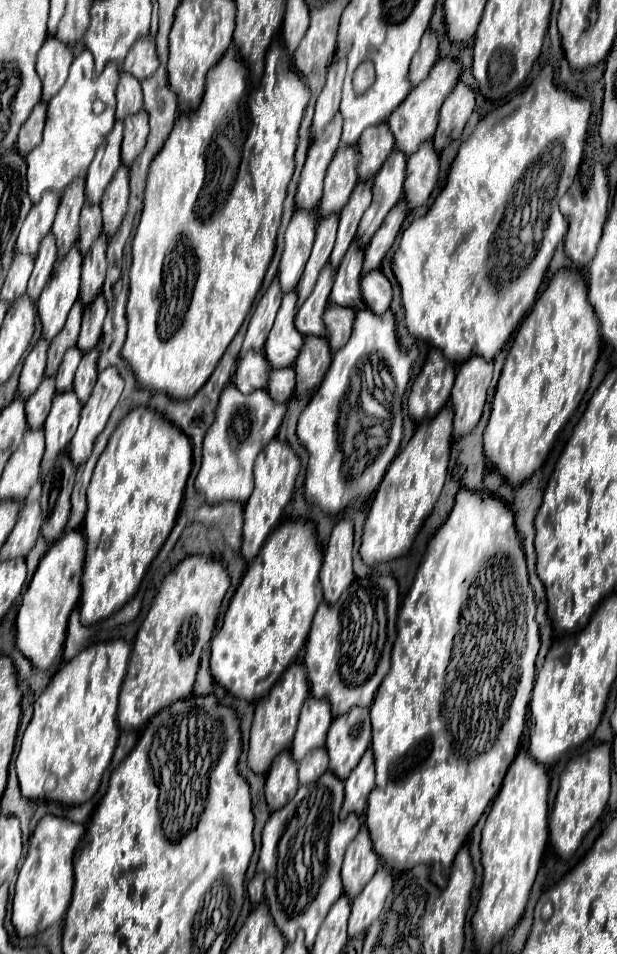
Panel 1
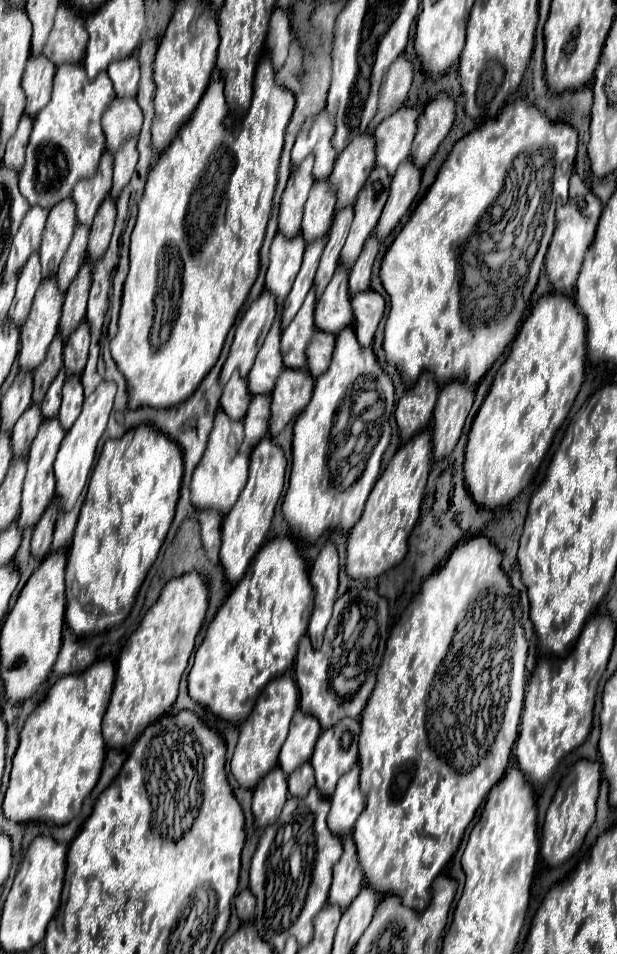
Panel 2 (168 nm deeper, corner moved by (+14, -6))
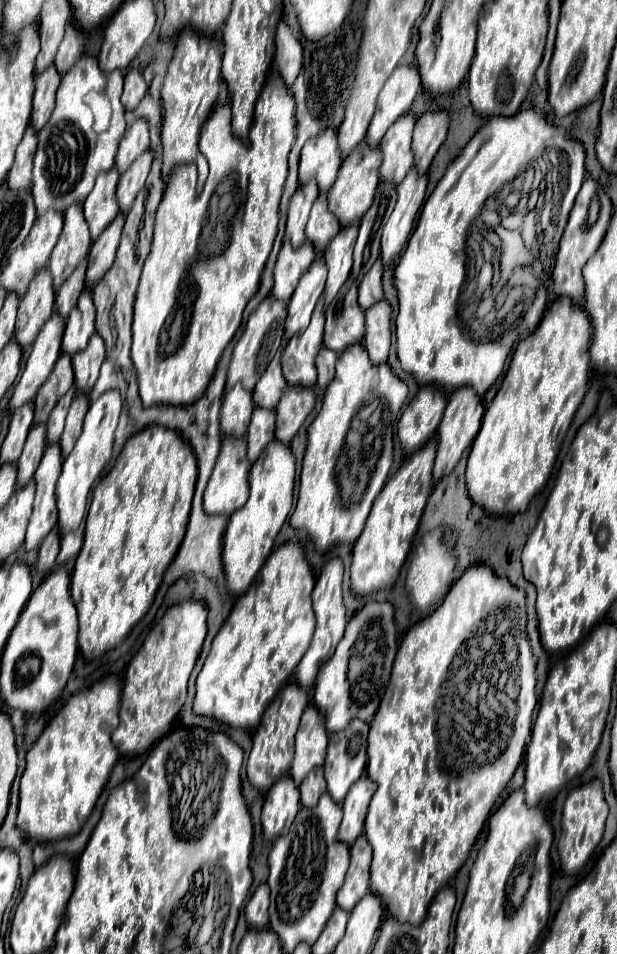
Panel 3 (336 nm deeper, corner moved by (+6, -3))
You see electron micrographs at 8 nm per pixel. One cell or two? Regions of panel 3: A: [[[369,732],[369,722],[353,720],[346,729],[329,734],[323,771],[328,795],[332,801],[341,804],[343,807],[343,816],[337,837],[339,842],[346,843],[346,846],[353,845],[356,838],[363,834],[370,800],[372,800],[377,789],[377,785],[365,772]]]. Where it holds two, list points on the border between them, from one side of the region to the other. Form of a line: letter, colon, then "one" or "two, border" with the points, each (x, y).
A: two, border (364, 772), (349, 787), (341, 803)

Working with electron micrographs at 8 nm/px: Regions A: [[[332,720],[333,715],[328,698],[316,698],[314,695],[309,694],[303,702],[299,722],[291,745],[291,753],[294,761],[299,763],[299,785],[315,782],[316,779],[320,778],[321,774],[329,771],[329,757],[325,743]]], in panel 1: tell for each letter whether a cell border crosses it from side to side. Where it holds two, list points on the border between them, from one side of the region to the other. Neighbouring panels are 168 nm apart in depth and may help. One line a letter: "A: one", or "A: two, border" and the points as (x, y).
A: two, border (324, 747), (312, 749), (298, 762)

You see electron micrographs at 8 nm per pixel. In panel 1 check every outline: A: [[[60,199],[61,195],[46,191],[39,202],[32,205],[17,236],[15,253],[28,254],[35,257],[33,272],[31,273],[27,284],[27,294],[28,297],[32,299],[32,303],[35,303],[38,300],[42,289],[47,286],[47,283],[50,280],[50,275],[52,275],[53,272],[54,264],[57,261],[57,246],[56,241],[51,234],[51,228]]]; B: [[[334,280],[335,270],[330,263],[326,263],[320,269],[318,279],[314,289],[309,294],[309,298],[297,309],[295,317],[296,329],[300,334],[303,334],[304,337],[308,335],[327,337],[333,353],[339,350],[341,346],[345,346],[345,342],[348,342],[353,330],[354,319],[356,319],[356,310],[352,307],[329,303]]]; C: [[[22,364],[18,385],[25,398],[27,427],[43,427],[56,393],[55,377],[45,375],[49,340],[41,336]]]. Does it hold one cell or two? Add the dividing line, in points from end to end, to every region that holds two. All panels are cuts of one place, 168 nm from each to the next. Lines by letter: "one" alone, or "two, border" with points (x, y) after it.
A: two, border (50, 233), (46, 233), (40, 240), (34, 254), (35, 256)
B: two, border (329, 303), (322, 313), (322, 321), (325, 325), (327, 336)
C: two, border (45, 375), (34, 391), (25, 399)

